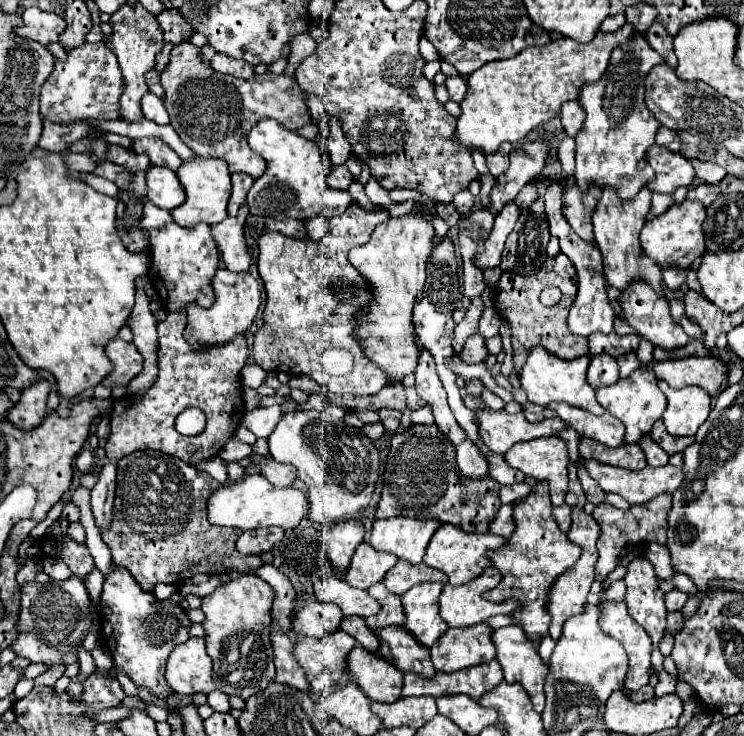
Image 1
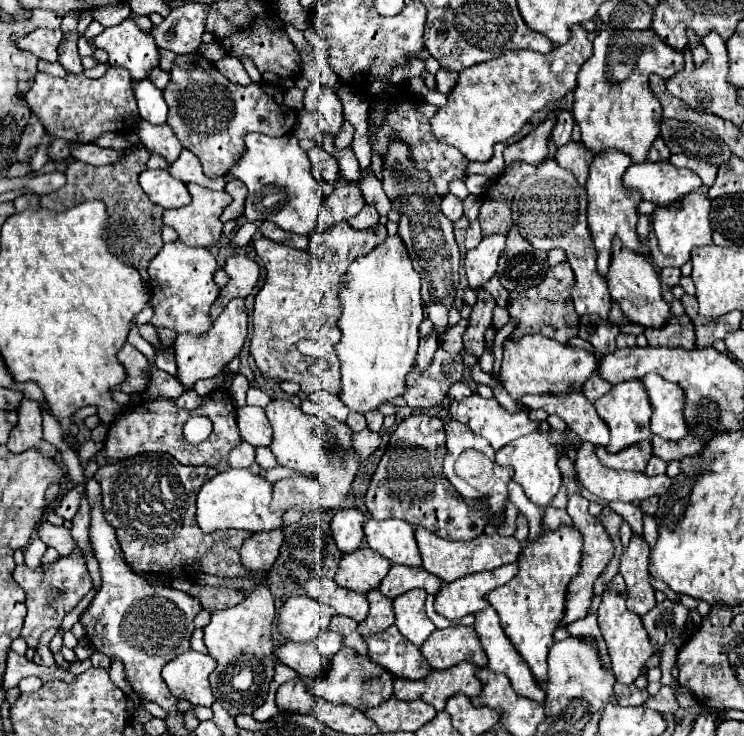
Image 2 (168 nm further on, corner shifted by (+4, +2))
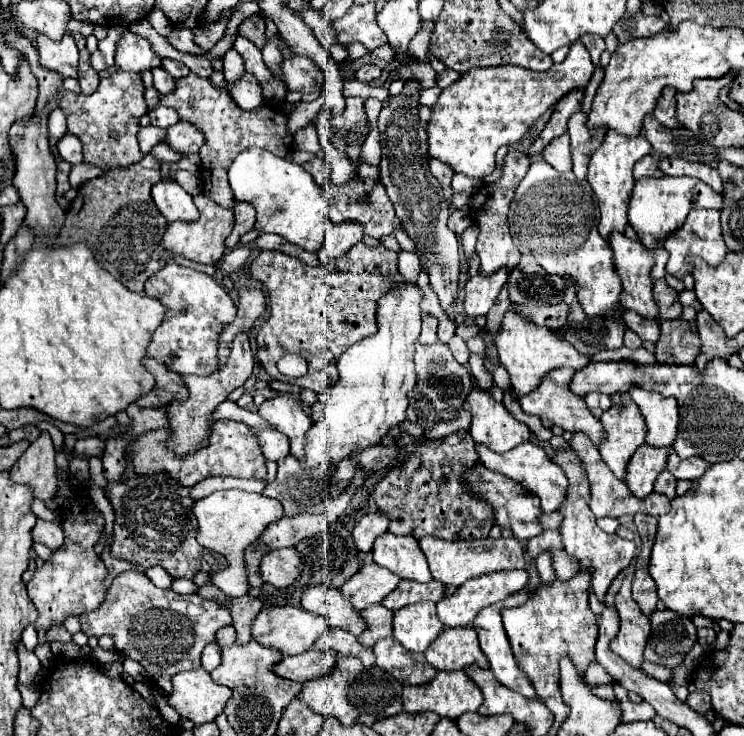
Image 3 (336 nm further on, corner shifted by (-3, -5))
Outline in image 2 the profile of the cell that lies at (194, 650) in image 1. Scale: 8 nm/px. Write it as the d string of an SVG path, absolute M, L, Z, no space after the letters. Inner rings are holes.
M188 649L188 653L182 653L164 665L162 679L176 699L188 699L192 705L210 707L214 703L214 695L210 691L208 675L214 667L216 661L212 655Z

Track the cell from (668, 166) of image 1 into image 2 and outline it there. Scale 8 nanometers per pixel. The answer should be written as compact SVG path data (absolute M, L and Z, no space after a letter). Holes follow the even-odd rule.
M644 161L626 169L624 185L640 191L642 199L654 201L656 205L668 205L696 191L702 181L690 169L674 167L670 161Z

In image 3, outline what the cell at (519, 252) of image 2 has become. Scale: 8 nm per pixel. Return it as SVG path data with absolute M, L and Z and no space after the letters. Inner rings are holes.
M521 256L519 266L509 274L507 286L513 304L551 306L563 302L567 282L561 276L547 274L533 256Z

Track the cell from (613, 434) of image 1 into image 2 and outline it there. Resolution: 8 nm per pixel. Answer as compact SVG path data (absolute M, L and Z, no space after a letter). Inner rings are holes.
M572 393L566 397L554 395L526 395L520 399L528 409L544 409L566 421L568 429L574 431L582 441L594 445L608 445L610 433L604 419L596 415L596 409L582 393Z

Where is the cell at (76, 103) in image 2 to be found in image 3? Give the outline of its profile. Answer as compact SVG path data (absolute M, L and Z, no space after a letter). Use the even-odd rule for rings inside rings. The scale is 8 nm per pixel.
M113 72L109 78L103 78L97 92L91 96L65 92L59 108L67 116L67 130L83 142L83 162L89 166L103 168L103 174L109 170L123 170L129 164L137 164L143 154L137 144L137 132L141 128L139 118L145 114L145 86L141 74L135 72Z

